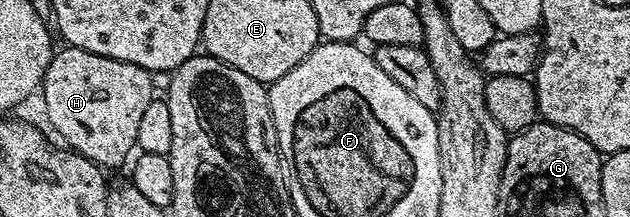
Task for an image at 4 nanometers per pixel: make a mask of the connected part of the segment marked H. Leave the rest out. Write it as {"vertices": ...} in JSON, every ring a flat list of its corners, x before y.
{"vertices":[[65,46,62,49,62,52,61,49,54,51,45,83,39,89,40,95,45,95,45,116,72,151,100,164,102,169,117,168,137,148,143,110,155,98,154,73,131,62,103,58,103,54,91,54,82,48]]}

